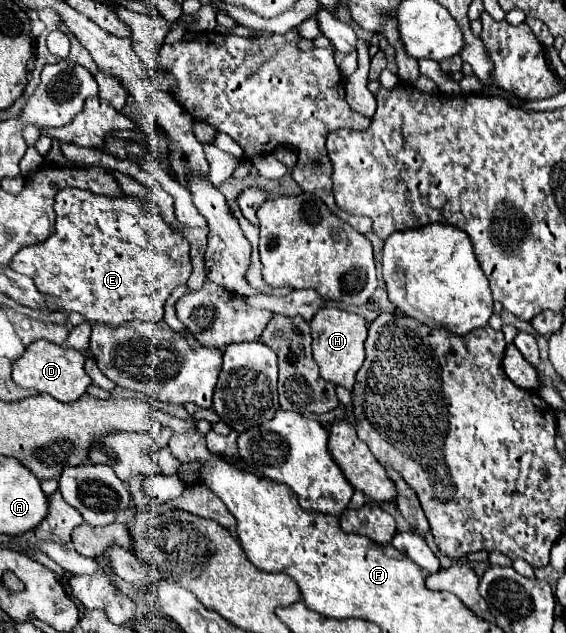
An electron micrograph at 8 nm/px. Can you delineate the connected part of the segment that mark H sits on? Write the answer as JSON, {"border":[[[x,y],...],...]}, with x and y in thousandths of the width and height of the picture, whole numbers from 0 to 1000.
{"border":[[[574,485],[549,504],[553,529],[553,567],[564,577],[567,596],[592,608],[624,615],[631,583],[645,567],[645,536],[648,536],[648,507],[638,498],[613,494],[595,485]]]}

